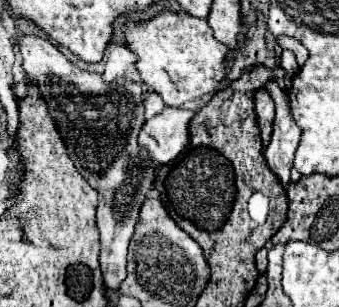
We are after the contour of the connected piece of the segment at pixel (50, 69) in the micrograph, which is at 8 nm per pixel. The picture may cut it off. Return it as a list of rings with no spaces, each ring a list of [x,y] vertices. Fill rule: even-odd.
[[[34,35],[20,37],[20,53],[24,57],[24,71],[46,101],[48,115],[54,119],[70,159],[90,187],[98,191],[96,227],[102,245],[100,269],[106,287],[118,289],[126,279],[126,253],[138,223],[140,207],[156,179],[154,159],[138,145],[138,133],[146,121],[142,89],[128,79],[106,83],[102,75],[82,71],[50,41]]]

